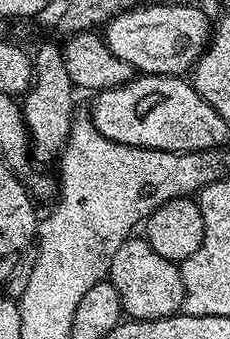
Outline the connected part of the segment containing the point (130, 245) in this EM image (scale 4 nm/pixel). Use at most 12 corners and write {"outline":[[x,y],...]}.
{"outline":[[145,236],[127,237],[108,279],[135,321],[175,316],[184,283]]}

